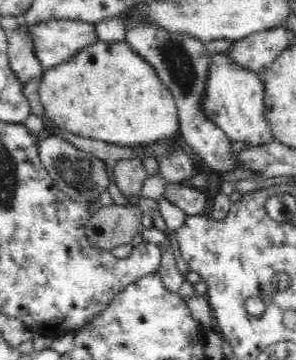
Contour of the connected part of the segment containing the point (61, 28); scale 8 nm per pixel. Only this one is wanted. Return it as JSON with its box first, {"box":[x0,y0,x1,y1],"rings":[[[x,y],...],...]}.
{"box":[28,20,96,70],"rings":[[[48,20],[28,24],[35,53],[45,70],[72,60],[85,47],[96,44],[96,26],[74,20]]]}

